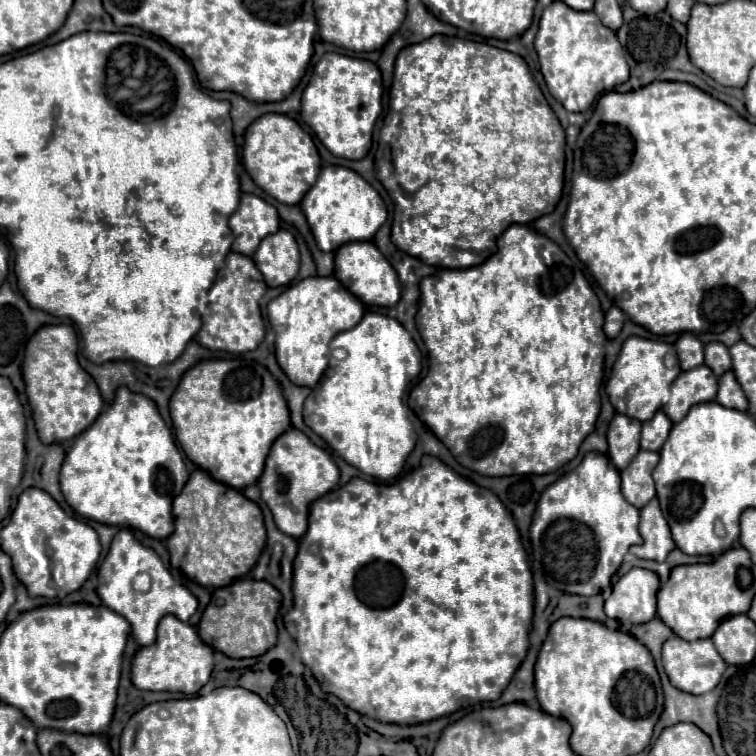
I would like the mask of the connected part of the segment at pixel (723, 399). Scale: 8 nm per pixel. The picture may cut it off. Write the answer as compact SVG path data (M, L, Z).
M728 371L718 379L718 397L716 401L720 401L720 405L730 407L730 409L740 409L746 411L748 409L748 399L740 387L740 383L736 381L734 373Z

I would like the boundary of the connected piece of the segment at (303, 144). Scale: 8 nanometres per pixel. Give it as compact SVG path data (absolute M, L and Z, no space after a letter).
M266 113L246 129L242 163L258 187L286 205L298 205L320 171L320 155L312 137L294 119L280 113Z

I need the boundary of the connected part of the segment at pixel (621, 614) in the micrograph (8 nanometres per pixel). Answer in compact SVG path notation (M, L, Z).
M634 567L614 585L604 611L622 623L646 623L656 617L658 587L660 581L654 571Z

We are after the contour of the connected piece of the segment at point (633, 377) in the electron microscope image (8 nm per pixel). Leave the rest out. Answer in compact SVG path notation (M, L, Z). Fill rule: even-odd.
M632 335L620 349L620 355L612 367L612 375L606 383L606 393L618 413L624 413L638 421L648 421L668 401L670 385L680 371L682 369L678 365L674 345Z

